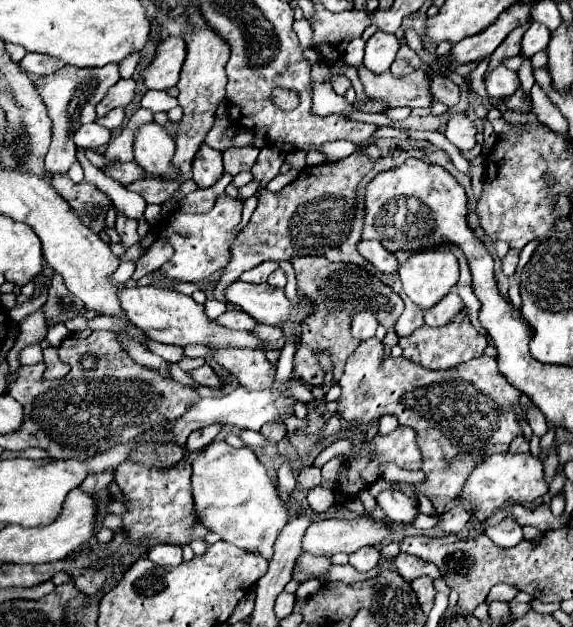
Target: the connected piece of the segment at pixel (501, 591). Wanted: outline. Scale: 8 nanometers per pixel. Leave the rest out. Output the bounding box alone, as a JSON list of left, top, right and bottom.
[488,585,516,601]

